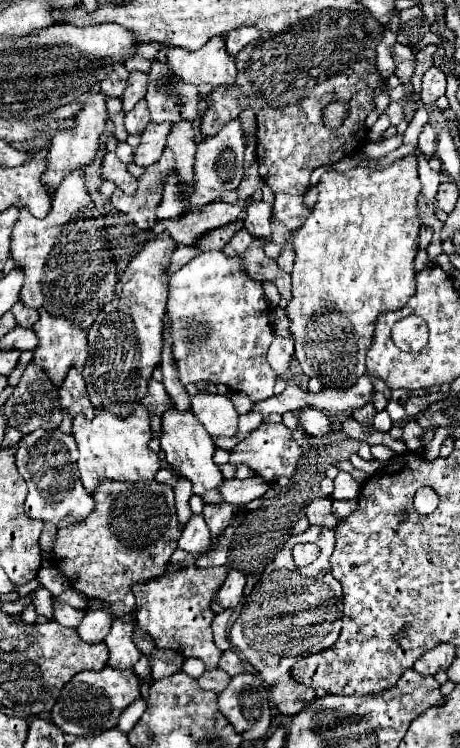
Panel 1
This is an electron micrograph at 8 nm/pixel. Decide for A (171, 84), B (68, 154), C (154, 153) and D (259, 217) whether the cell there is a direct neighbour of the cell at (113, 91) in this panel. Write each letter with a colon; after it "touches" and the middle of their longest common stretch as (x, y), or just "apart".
A: apart
B: touches (102, 93)
C: apart
D: apart

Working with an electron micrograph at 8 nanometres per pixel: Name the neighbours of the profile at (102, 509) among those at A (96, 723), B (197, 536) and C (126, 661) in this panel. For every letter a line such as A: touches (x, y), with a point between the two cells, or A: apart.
A: apart
B: touches (178, 538)
C: touches (124, 615)

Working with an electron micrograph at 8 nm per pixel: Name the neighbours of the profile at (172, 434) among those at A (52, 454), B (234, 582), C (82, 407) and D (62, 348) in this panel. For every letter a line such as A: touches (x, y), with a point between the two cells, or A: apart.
A: apart
B: apart
C: apart
D: apart

